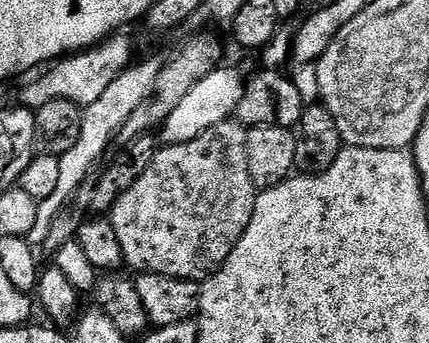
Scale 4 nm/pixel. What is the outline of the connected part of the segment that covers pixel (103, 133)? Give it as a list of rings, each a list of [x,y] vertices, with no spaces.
[[[145,60],[142,64],[141,61],[134,63],[133,67],[128,68],[123,74],[119,74],[119,78],[115,78],[115,82],[111,82],[111,87],[104,92],[103,98],[91,102],[91,106],[84,109],[82,133],[79,134],[78,144],[73,150],[60,156],[59,190],[55,190],[55,194],[51,194],[51,198],[42,200],[37,205],[37,221],[27,237],[30,244],[34,246],[44,245],[47,232],[51,230],[51,224],[76,197],[73,195],[80,190],[81,183],[88,178],[89,171],[104,158],[109,143],[115,140],[121,127],[127,122],[127,118],[131,118],[131,114],[135,114],[135,109],[143,106],[143,102],[147,102],[147,98],[151,98],[151,94],[155,90],[155,78],[159,78],[162,67],[161,60]]]

